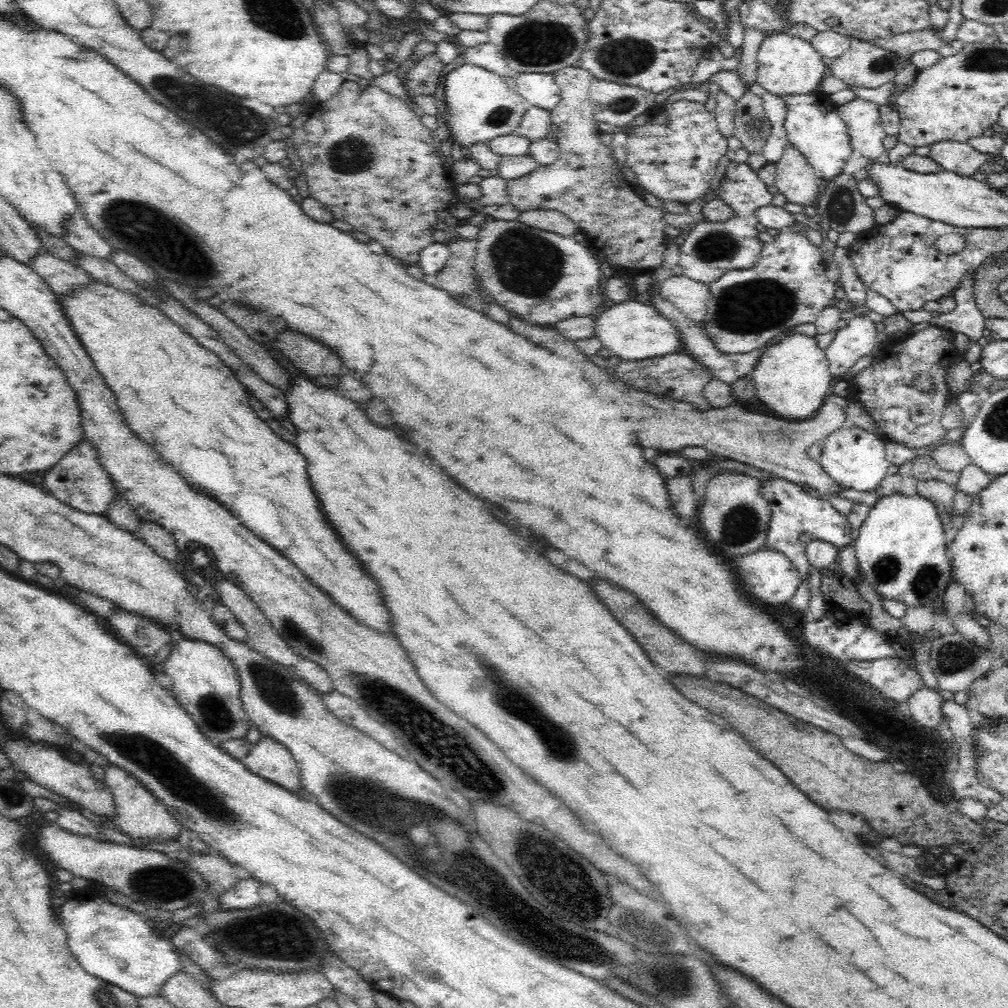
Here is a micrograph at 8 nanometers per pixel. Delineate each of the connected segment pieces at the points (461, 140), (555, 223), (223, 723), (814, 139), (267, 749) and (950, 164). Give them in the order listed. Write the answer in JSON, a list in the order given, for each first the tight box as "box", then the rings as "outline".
[{"box":[445,63,529,149],"outline":[[[463,63],[445,78],[445,102],[448,105],[446,117],[452,143],[467,149],[472,144],[487,143],[492,138],[514,133],[520,126],[529,106],[499,74],[481,66]]]},{"box":[517,210,580,237],"outline":[[[528,210],[520,213],[517,220],[532,228],[546,230],[560,236],[573,237],[580,231],[579,226],[572,222],[569,216],[557,210]]]},{"box":[162,637,253,745],"outline":[[[184,637],[171,648],[162,667],[173,680],[172,694],[212,743],[220,745],[230,739],[245,737],[253,728],[240,698],[238,671],[220,647]]]},{"box":[779,90,853,182],"outline":[[[820,90],[808,94],[785,94],[779,97],[786,100],[786,107],[788,107],[784,128],[789,144],[797,148],[807,158],[807,161],[813,166],[816,176],[828,182],[835,179],[841,174],[840,171],[844,168],[844,164],[850,158],[850,153],[853,150],[846,123],[840,117],[838,106],[831,102],[829,95]]]},{"box":[241,736,301,793],"outline":[[[263,736],[252,745],[250,752],[241,758],[244,766],[294,793],[301,788],[300,767],[286,746]]]},{"box":[929,139,988,177],"outline":[[[948,139],[929,147],[929,156],[940,163],[941,170],[952,171],[962,176],[972,177],[982,164],[988,162],[984,153],[968,143]]]}]

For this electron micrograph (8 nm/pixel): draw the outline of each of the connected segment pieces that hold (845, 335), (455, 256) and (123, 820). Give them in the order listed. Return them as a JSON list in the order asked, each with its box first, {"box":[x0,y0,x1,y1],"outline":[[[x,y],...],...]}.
[{"box":[825,315,878,376],"outline":[[[856,315],[825,348],[832,376],[842,376],[860,358],[871,354],[878,344],[876,323],[866,315]]]},{"box":[431,237,488,312],"outline":[[[458,237],[457,242],[448,243],[449,259],[444,268],[431,279],[434,286],[446,290],[458,302],[478,311],[488,312],[488,303],[480,298],[475,286],[475,256],[477,239],[467,240]]]},{"box":[103,764,183,842],"outline":[[[114,764],[105,767],[103,783],[113,794],[115,804],[115,815],[110,820],[122,829],[122,832],[135,838],[146,838],[149,840],[159,840],[159,842],[174,842],[178,839],[178,834],[183,826],[168,812],[167,806],[158,800],[135,776],[128,774],[126,770]]]}]

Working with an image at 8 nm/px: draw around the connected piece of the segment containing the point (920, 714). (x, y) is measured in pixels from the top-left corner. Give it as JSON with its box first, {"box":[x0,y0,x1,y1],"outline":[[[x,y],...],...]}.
{"box":[906,687,944,730],"outline":[[[922,687],[910,696],[906,702],[911,712],[911,717],[914,722],[918,722],[920,726],[924,726],[926,730],[936,729],[942,722],[942,711],[940,706],[944,700],[940,695],[941,689],[932,689]]]}

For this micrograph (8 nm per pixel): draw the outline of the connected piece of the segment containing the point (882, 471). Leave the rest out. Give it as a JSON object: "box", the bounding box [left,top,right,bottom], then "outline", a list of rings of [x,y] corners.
{"box":[820,424,891,491],"outline":[[[846,424],[824,438],[820,465],[840,486],[859,491],[874,491],[888,475],[891,465],[886,458],[884,440],[876,432]]]}

